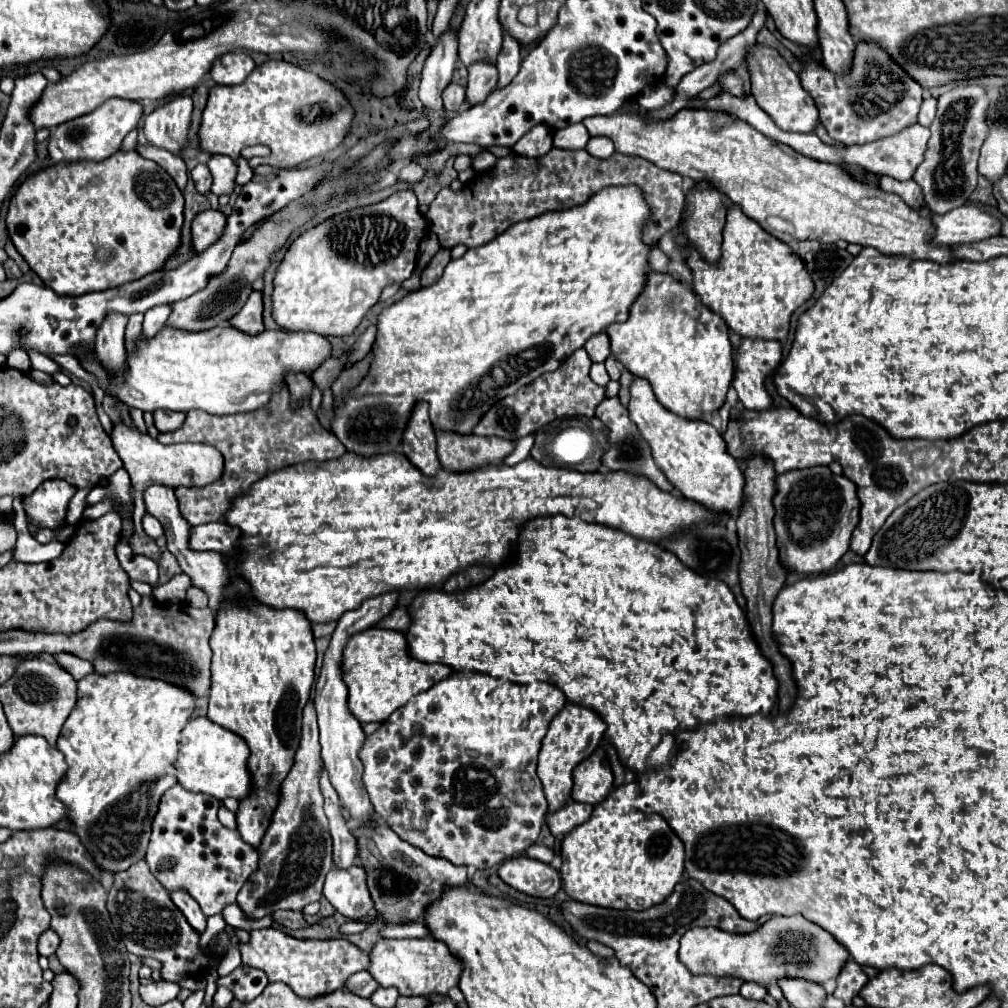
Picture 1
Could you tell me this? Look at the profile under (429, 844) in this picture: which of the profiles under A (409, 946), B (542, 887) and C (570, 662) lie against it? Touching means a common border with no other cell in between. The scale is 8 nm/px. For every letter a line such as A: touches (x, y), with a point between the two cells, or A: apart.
A: apart
B: touches (511, 857)
C: touches (515, 682)

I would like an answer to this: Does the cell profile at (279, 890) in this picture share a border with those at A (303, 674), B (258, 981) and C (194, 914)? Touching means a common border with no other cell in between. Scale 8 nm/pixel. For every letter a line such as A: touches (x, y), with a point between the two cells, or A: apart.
A: touches (287, 775)
B: apart
C: apart

